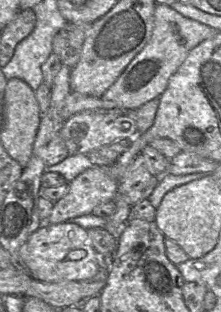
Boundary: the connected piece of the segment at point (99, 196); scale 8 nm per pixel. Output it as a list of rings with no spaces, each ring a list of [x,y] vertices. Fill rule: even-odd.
[[[92,166],[68,184],[68,192],[53,205],[46,220],[59,224],[89,215],[99,205],[118,194],[118,181],[110,175],[110,166]]]

